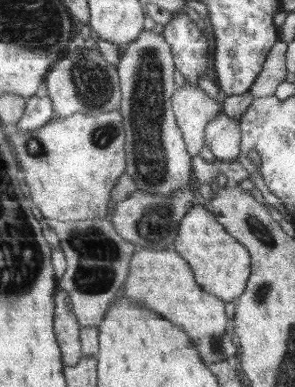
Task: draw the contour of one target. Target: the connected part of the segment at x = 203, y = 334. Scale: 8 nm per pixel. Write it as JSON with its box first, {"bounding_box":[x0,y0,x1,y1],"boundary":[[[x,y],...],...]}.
{"bounding_box":[124,249,238,364],"boundary":[[[138,249],[133,255],[125,285],[126,295],[124,296],[132,301],[138,301],[142,307],[156,311],[162,317],[186,329],[186,333],[194,337],[194,345],[197,345],[206,364],[224,360],[232,361],[238,347],[232,343],[232,337],[226,333],[228,321],[230,321],[226,315],[226,303],[217,295],[202,289],[192,266],[181,253],[175,249]]]}

